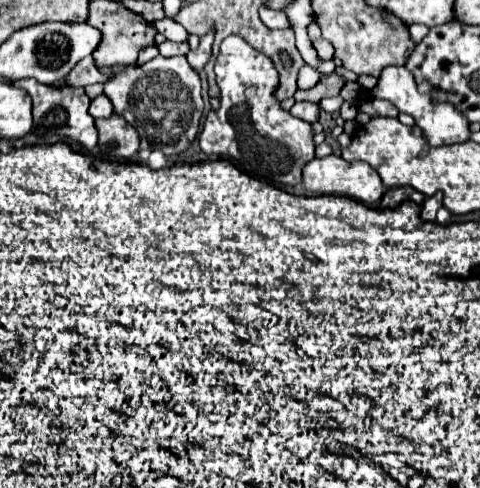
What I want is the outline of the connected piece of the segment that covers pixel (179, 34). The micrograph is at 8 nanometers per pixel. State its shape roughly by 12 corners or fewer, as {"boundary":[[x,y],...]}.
{"boundary":[[175,20],[153,24],[171,42],[187,42],[189,32]]}

